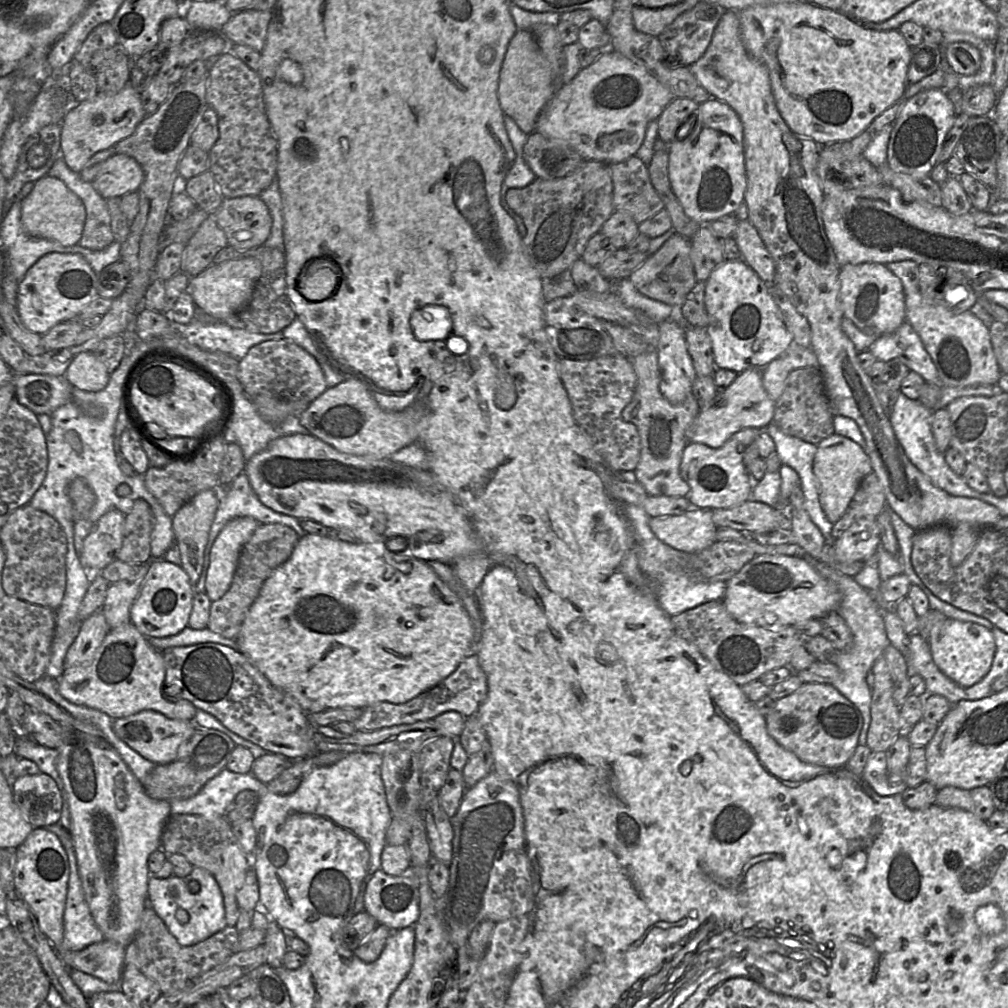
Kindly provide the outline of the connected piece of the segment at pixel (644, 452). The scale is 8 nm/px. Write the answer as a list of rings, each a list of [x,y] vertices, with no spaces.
[[[656,346],[633,358],[631,363],[637,384],[632,401],[622,411],[622,418],[636,426],[641,439],[640,461],[634,471],[637,481],[650,496],[688,497],[689,485],[680,476],[680,465],[690,427],[701,411],[699,405],[693,394],[677,405],[662,395]]]

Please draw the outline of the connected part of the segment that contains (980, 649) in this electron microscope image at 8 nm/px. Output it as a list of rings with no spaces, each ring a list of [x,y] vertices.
[[[947,618],[935,640],[928,640],[930,652],[938,668],[952,681],[968,687],[979,682],[990,670],[996,651],[993,634],[974,622]]]

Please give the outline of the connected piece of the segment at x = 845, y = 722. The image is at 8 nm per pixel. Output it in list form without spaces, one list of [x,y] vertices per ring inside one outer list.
[[[803,683],[792,694],[775,701],[772,711],[765,716],[768,733],[785,749],[793,752],[802,761],[829,768],[846,767],[858,746],[863,727],[863,717],[858,708],[832,684]]]

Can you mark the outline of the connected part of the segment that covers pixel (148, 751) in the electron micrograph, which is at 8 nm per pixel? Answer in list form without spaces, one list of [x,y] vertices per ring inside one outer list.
[[[143,710],[126,718],[116,719],[112,724],[113,732],[121,741],[156,765],[174,761],[180,745],[193,734],[195,728],[194,721],[170,719],[153,710]]]

